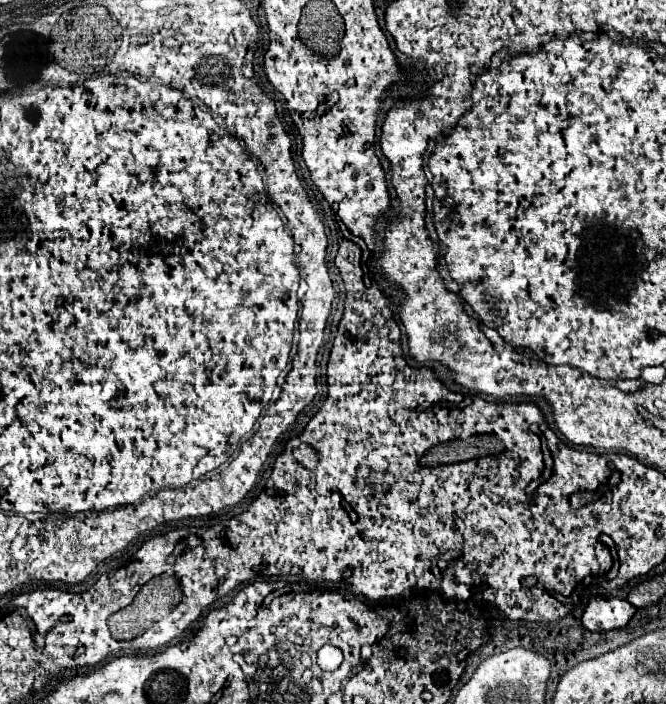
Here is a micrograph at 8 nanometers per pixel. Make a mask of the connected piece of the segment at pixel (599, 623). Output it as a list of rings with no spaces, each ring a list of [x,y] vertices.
[[[590,598],[582,614],[582,626],[590,632],[616,630],[628,624],[636,608],[622,598]]]

